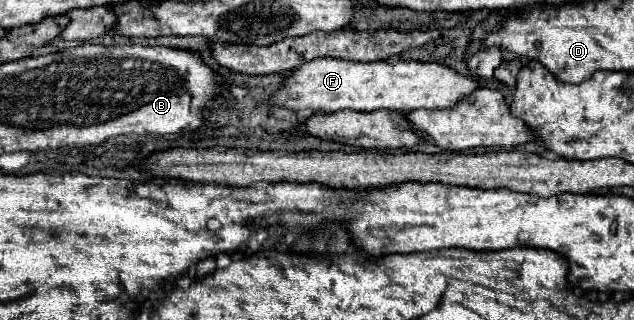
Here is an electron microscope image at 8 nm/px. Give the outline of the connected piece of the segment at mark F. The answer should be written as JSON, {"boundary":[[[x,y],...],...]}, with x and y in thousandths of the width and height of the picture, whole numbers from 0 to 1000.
{"boundary":[[[506,178],[494,184],[453,247],[450,278],[431,303],[427,322],[446,328],[465,347],[506,347],[525,353],[535,341],[557,347],[595,347],[617,341],[645,353],[655,341],[702,341],[715,334],[730,303],[743,297],[756,259],[727,234],[711,209],[692,197],[661,197],[661,191],[588,191],[588,197],[563,197],[550,184]]]}

